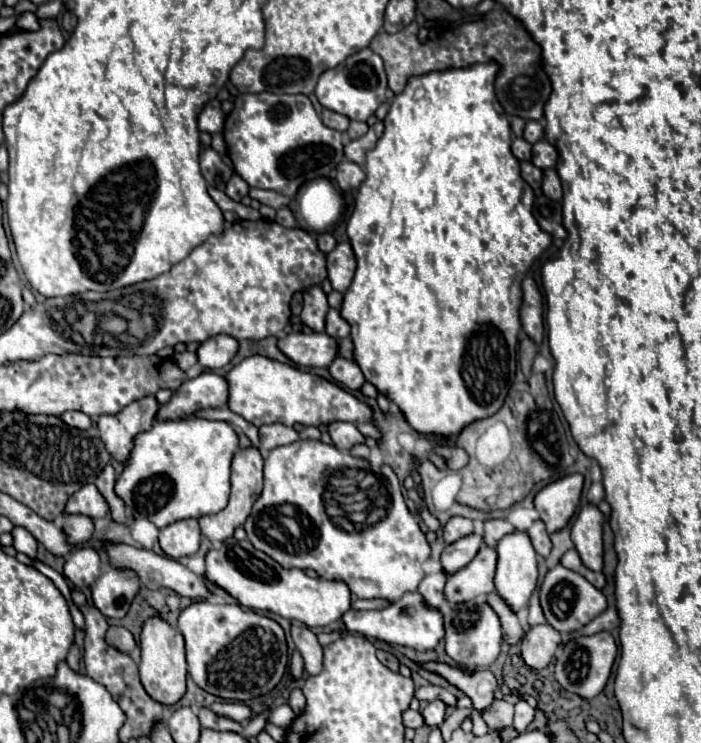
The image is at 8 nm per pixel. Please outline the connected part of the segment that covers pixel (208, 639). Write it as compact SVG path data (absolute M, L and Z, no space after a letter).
M195 601L179 615L179 631L185 637L189 675L203 691L211 695L233 701L249 701L273 691L285 673L287 641L281 625L253 611L243 611L239 605L213 605L209 601Z

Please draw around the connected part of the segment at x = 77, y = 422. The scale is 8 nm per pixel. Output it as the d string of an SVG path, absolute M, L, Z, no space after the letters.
M65 411L65 413L61 415L61 419L63 419L67 425L77 427L77 429L89 429L89 427L91 427L91 419L89 419L85 413L81 413L81 411Z

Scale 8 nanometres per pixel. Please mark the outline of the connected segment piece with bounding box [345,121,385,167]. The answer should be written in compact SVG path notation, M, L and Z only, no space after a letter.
M379 121L379 123L375 123L373 127L369 127L369 131L367 131L363 137L359 137L359 139L355 139L355 141L349 141L349 143L345 145L345 157L347 157L349 161L353 161L353 163L357 163L357 165L363 167L363 165L365 165L367 151L373 149L373 145L377 145L383 129L385 129L385 125L383 125L383 121Z

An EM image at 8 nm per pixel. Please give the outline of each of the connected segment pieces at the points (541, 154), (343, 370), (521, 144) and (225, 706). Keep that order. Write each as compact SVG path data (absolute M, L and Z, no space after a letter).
M545 139L537 141L533 145L533 159L531 159L531 163L535 167L543 169L543 171L549 169L549 167L555 167L555 163L557 163L557 151L555 151L555 147L549 145Z
M337 357L327 369L329 369L329 375L331 375L337 383L341 383L343 387L347 387L349 391L359 389L359 387L365 383L363 373L361 373L361 369L359 369L359 365L357 365L355 361L347 361L347 359Z
M513 139L511 151L519 161L529 161L531 159L531 145L525 139Z
M213 703L211 709L213 709L217 715L229 717L229 719L233 719L233 721L237 721L237 723L247 721L247 719L251 719L251 715L253 715L253 711L251 711L247 705L243 705L243 703Z

